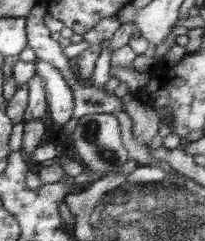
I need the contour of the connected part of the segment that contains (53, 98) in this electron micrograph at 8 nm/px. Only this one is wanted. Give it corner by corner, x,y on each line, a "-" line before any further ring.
36,58
36,75
43,78
46,89
48,116
55,125
64,125
72,119
73,92
62,75
51,64

